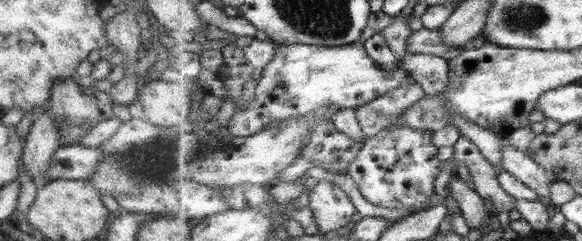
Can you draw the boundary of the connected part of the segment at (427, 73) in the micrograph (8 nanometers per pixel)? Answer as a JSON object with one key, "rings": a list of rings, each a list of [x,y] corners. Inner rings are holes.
{"rings":[[[407,51],[400,60],[400,67],[408,71],[409,77],[425,87],[427,95],[445,95],[450,86],[450,62],[438,55],[425,55]]]}

